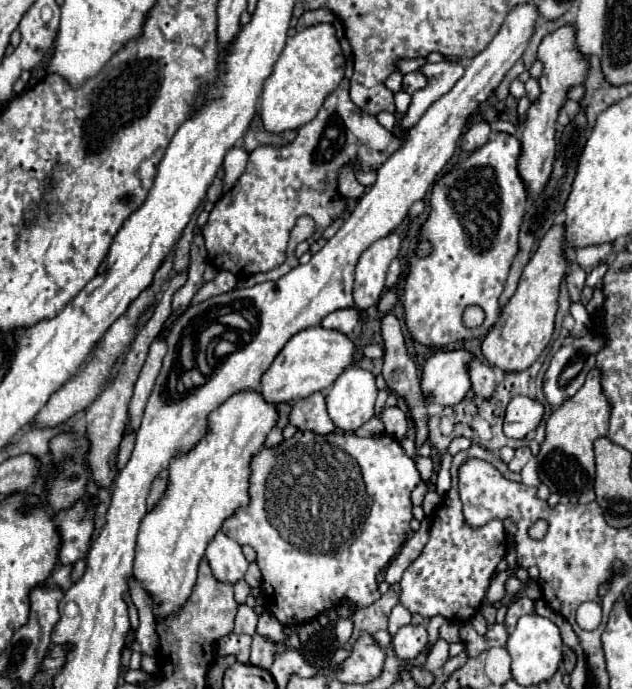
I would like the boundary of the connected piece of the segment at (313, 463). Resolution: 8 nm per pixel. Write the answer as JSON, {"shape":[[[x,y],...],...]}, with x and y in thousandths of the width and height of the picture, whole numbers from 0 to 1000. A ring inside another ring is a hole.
{"shape":[[[470,627],[467,636],[470,642],[467,647],[467,659],[464,662],[464,647],[457,639],[445,642],[438,650],[416,650],[413,659],[407,659],[397,671],[397,705],[394,705],[394,720],[397,720],[397,731],[388,737],[388,740],[378,740],[372,749],[366,749],[362,755],[356,755],[353,761],[353,775],[359,775],[366,784],[372,784],[375,790],[388,792],[400,792],[407,798],[407,819],[410,819],[410,827],[416,833],[416,871],[419,871],[419,882],[448,906],[448,909],[473,909],[473,906],[483,906],[495,897],[502,897],[508,888],[514,885],[527,885],[527,882],[536,882],[543,874],[552,874],[555,882],[565,888],[565,885],[574,885],[574,880],[587,880],[590,874],[597,874],[603,868],[603,859],[600,859],[600,851],[597,851],[597,833],[603,827],[612,824],[612,819],[631,804],[638,787],[644,784],[644,772],[650,769],[647,758],[653,755],[653,731],[650,731],[650,714],[653,708],[663,702],[666,691],[657,679],[657,671],[641,659],[641,653],[634,650],[634,644],[628,639],[622,639],[619,633],[612,630],[603,630],[603,633],[587,633],[587,636],[568,636],[562,630],[536,630],[536,627],[524,627],[524,630],[492,630],[492,627]],[[460,673],[483,673],[476,688],[470,688],[470,682],[460,682],[464,676]]]}

